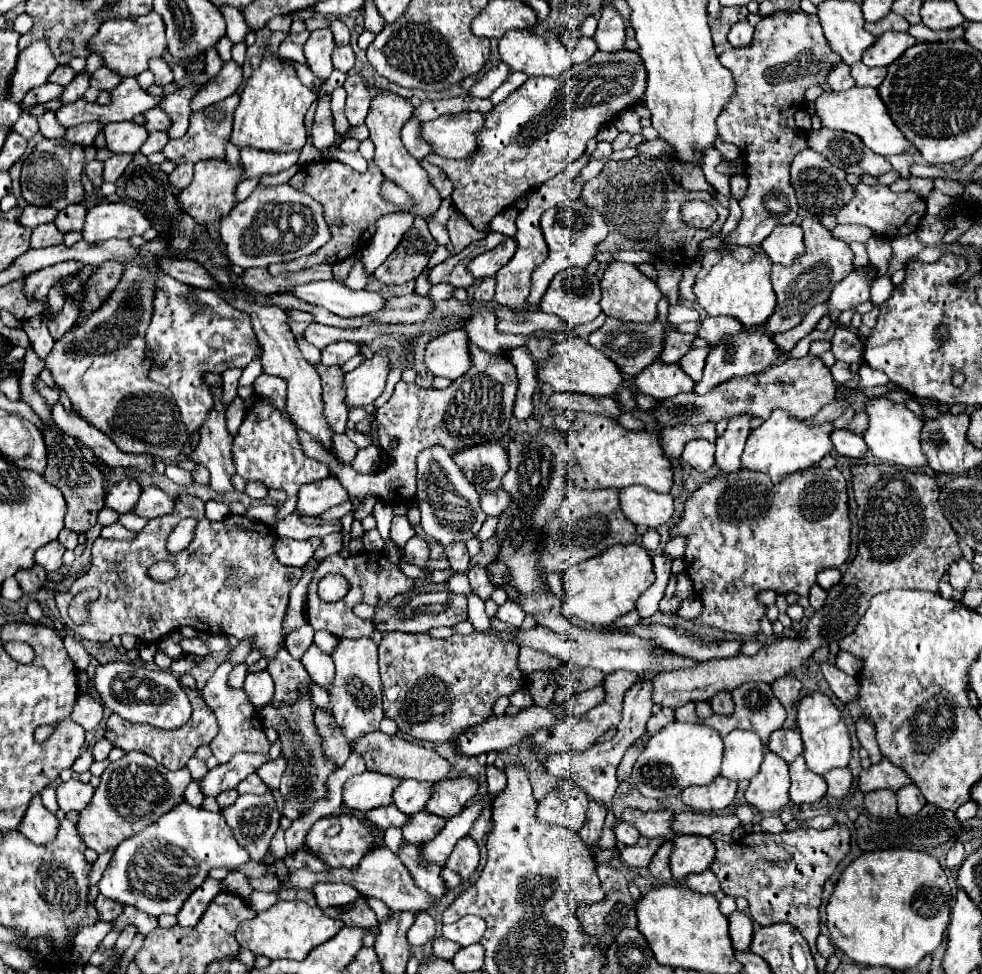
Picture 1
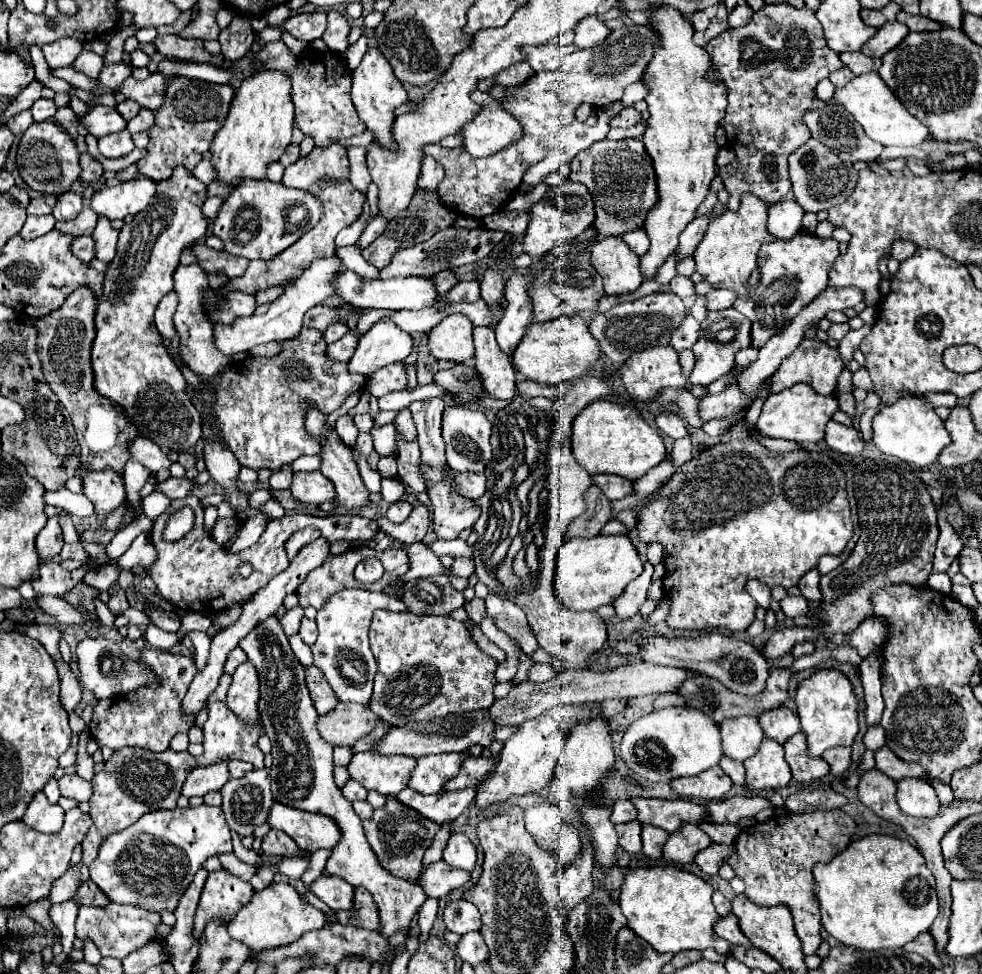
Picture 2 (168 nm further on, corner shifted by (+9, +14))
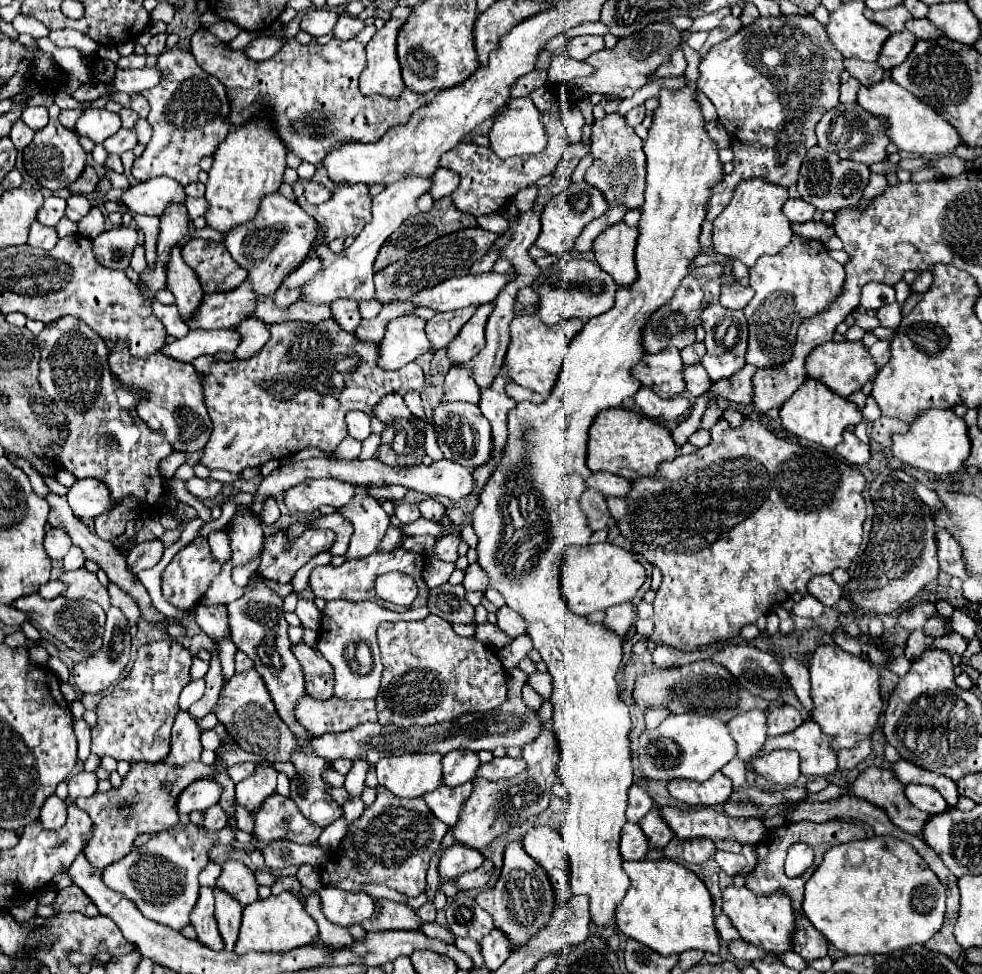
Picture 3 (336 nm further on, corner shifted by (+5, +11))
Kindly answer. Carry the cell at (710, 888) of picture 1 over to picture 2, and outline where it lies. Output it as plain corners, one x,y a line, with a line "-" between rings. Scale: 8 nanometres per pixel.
711,844
709,848
705,848
703,852
699,852
695,856
695,864
709,876
715,876
721,868
721,864
725,862
725,858
729,858
735,850
727,844

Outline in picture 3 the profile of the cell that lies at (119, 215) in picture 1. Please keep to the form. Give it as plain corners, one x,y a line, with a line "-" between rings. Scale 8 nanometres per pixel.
155,177
127,189
123,203
129,211
143,215
163,215
171,203
185,203
187,195
179,181
171,177

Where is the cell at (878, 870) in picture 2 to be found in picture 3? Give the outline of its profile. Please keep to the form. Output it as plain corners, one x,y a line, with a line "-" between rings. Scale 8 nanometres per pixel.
871,837
827,851
821,865
805,883
803,911
825,939
847,955
891,953
925,943
939,931
945,915
945,887
909,843
895,837

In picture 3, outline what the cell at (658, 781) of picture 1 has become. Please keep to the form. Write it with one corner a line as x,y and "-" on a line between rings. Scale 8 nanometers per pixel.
671,715
659,727
643,731
639,737
639,761
641,769
649,779
693,779
705,781
727,765
737,755
735,741
731,739
729,727
719,723
715,717
701,715

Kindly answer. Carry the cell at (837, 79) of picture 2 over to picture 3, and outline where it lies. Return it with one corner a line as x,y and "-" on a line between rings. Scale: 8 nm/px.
849,79
841,85
841,103
857,103
857,91
859,91
861,83
857,83
857,79

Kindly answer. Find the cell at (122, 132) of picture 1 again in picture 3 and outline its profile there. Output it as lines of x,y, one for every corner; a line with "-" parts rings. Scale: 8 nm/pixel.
87,109
75,123
75,131
81,137
89,137
93,143
103,143
107,137
115,135
119,127
119,115
107,109

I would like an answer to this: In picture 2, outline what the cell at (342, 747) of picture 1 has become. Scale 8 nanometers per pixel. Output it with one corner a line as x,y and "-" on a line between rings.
315,666
305,668
305,680
307,680
307,688
309,688
309,694
311,694
313,706
319,712
319,716
325,716
331,710
335,710
335,706
339,704
339,700
331,692
331,688
329,688
327,680
323,678
321,670
315,668

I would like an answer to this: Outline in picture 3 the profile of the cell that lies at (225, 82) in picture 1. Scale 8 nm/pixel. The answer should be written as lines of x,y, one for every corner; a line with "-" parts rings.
259,35
257,39
253,39
245,47
245,53
247,53
247,57
251,57
255,61
267,61
277,51
281,51
285,41
287,41
287,37
263,37
263,35

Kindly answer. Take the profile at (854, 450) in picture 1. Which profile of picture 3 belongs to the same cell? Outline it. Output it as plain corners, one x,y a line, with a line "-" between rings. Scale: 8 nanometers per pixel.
845,431
845,441
841,443
841,445
837,445
835,447
835,451
843,457
843,459
847,459
849,463
853,463
853,465
863,465
863,463
867,463
869,461
869,447
855,435
855,433
849,433
849,431

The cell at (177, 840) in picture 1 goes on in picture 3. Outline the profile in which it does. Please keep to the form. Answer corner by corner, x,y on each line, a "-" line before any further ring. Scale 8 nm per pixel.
193,823
177,825
175,829
157,833
147,845
133,849
123,859
107,865
103,869
103,881
109,889
131,899
147,919
181,933
181,929
189,925
189,915
199,899
197,875
209,863
209,847
215,843
231,845
233,841
235,835
229,827
221,829
219,833
209,833

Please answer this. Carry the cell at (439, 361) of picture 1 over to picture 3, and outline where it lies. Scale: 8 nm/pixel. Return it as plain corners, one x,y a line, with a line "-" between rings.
493,303
479,305
475,315
463,325
463,329
459,331
455,341
447,347
447,355
449,355
451,363
467,363
483,349
485,323
487,323
493,307
495,307

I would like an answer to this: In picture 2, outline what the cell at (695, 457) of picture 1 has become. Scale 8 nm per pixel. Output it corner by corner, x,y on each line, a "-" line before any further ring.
663,410
661,414
657,414
657,426
659,426
659,430
663,434
667,434
667,436
671,436
675,440
689,436
689,430
687,430
685,422
679,416
675,416
673,412
669,412
669,410

